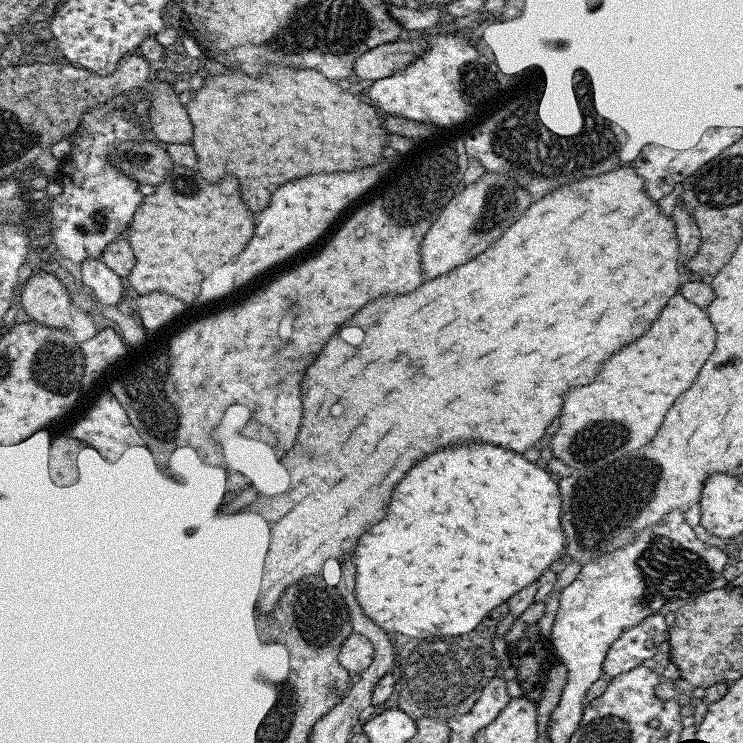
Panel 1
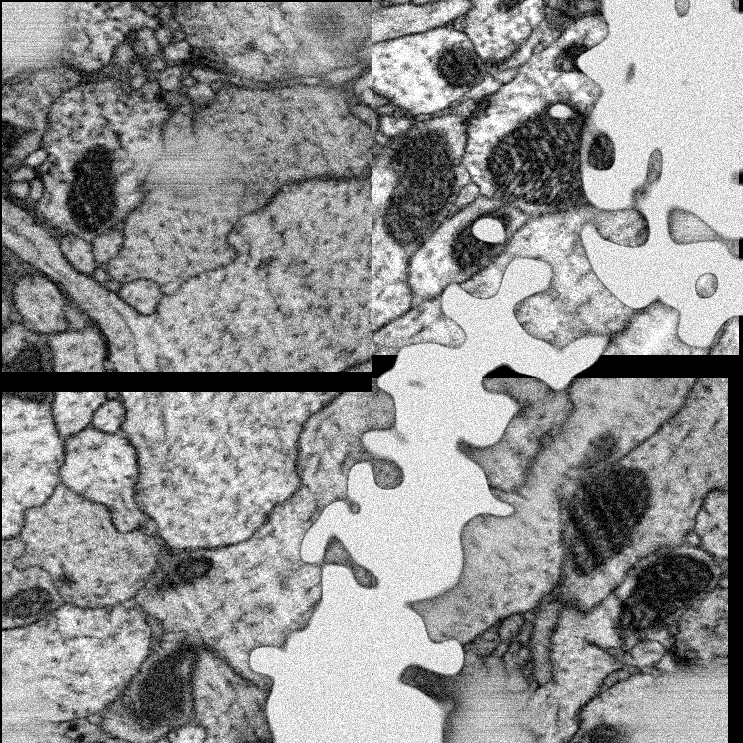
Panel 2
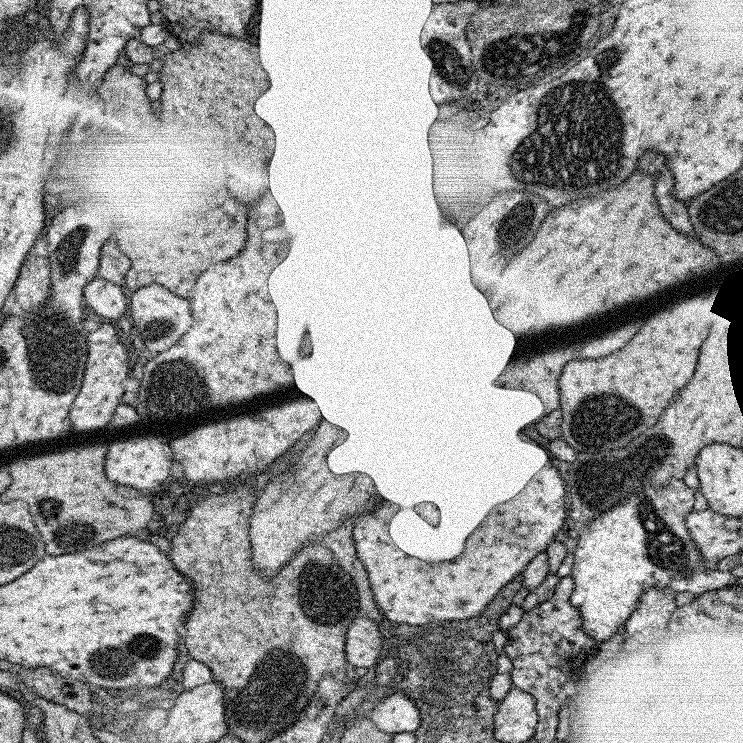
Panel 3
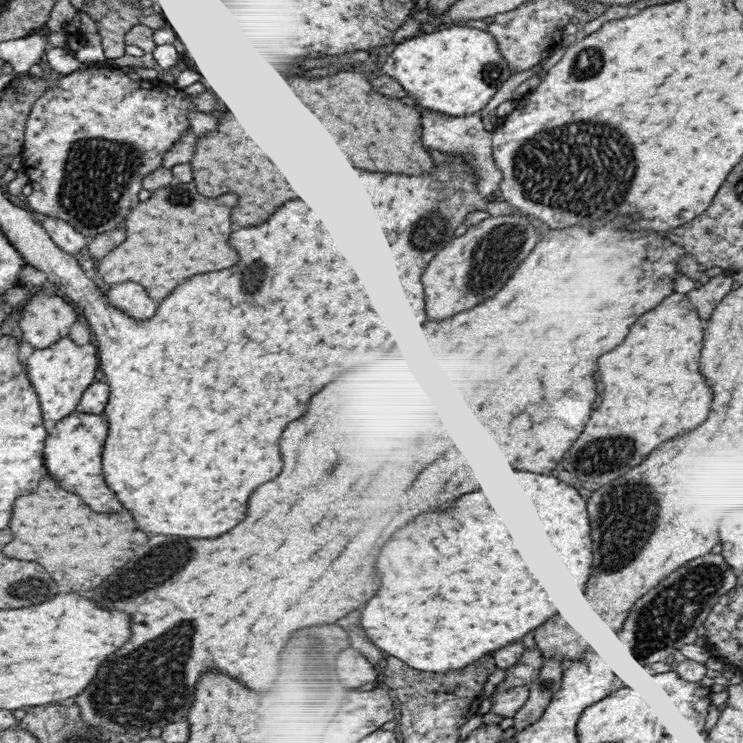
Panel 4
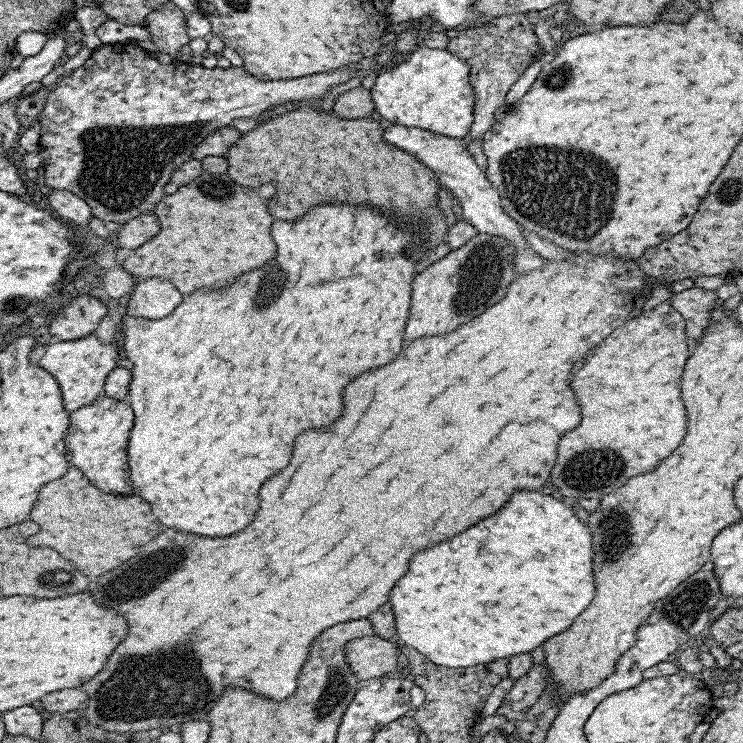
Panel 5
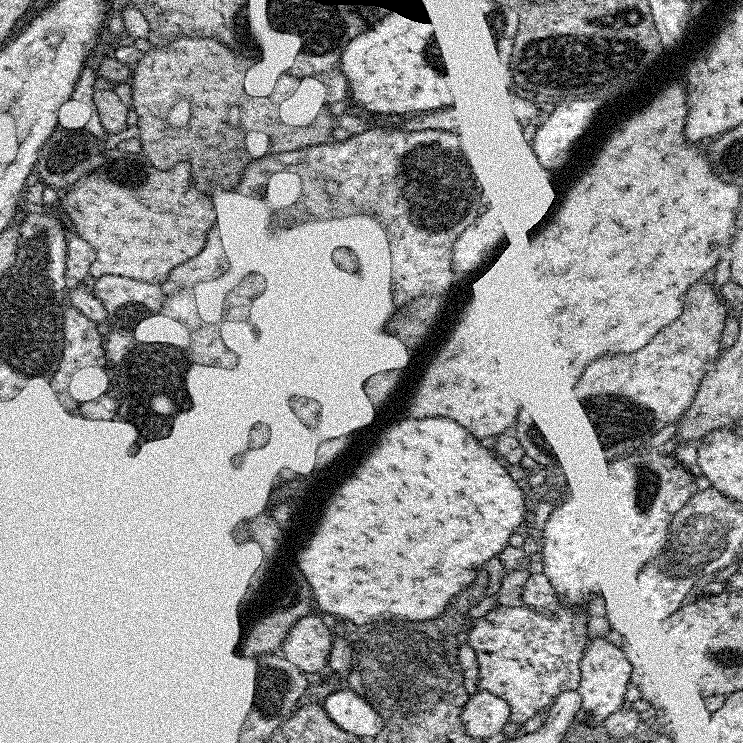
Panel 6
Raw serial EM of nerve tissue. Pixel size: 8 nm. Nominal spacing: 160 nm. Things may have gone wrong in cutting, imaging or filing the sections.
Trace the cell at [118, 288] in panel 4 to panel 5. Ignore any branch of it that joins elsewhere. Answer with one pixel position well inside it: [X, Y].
[152, 299]

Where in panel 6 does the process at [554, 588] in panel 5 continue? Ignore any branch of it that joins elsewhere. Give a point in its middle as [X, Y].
[379, 544]

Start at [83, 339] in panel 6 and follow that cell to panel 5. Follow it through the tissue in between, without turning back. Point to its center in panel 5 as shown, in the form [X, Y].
[82, 366]

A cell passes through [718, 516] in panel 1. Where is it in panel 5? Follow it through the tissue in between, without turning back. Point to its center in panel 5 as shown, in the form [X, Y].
[739, 555]

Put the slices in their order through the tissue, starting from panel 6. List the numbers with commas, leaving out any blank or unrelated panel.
6, 3, 1, 2, 4, 5

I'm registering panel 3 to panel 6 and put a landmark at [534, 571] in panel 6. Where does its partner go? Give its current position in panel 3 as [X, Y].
[562, 559]

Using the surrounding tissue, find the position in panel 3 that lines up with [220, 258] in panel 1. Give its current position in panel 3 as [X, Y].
[219, 262]

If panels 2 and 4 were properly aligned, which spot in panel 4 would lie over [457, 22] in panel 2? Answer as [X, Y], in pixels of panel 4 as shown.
[491, 16]

